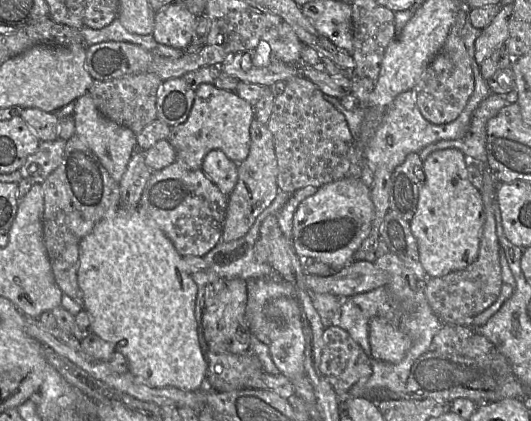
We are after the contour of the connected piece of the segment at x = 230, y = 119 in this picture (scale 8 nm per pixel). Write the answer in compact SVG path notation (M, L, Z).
M201 84L195 91L188 119L171 128L168 140L176 151L176 161L193 170L202 169L207 153L218 149L237 166L240 165L249 153L250 126L253 119L254 107L236 92L219 89L214 84Z

